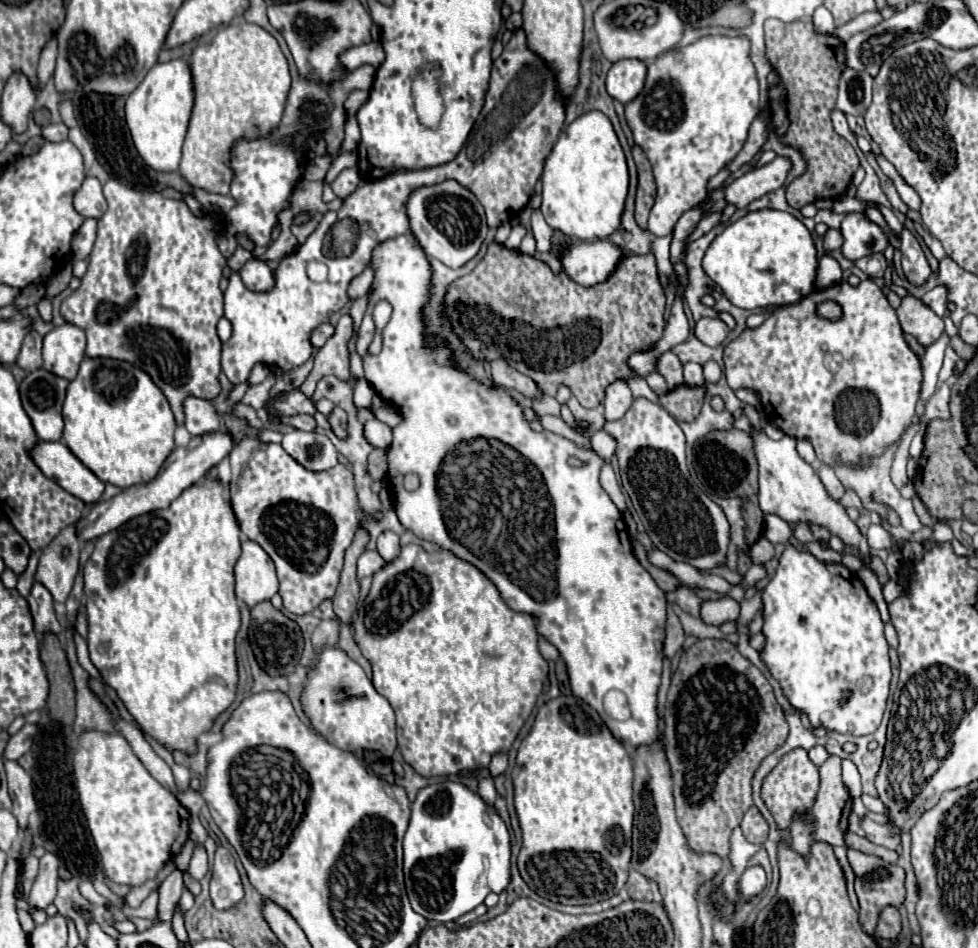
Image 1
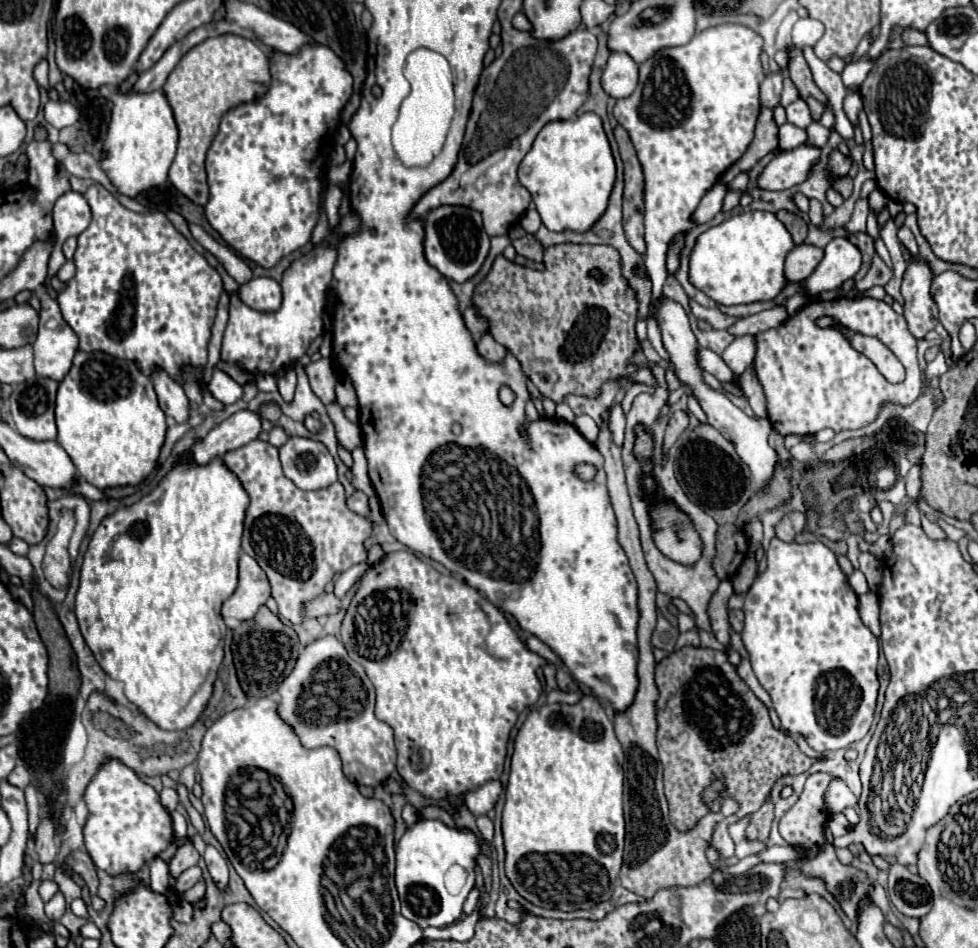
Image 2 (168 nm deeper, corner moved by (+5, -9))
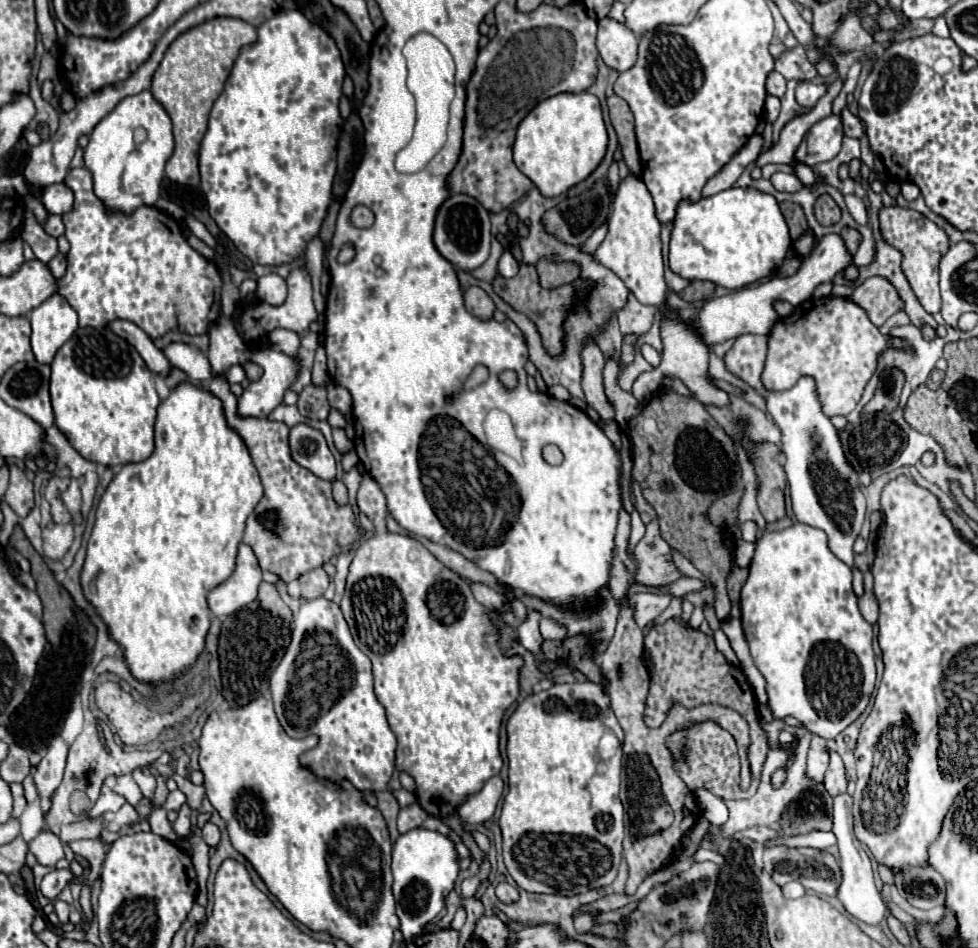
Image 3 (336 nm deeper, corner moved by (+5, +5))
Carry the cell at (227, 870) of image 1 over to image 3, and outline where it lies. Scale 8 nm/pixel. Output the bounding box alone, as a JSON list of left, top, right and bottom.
[203,821,219,847]

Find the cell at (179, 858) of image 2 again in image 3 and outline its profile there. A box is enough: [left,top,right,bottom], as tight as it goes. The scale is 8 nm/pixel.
[173,805,191,839]

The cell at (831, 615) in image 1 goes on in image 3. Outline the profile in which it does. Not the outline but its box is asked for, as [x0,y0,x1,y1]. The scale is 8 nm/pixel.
[741,521,876,739]

